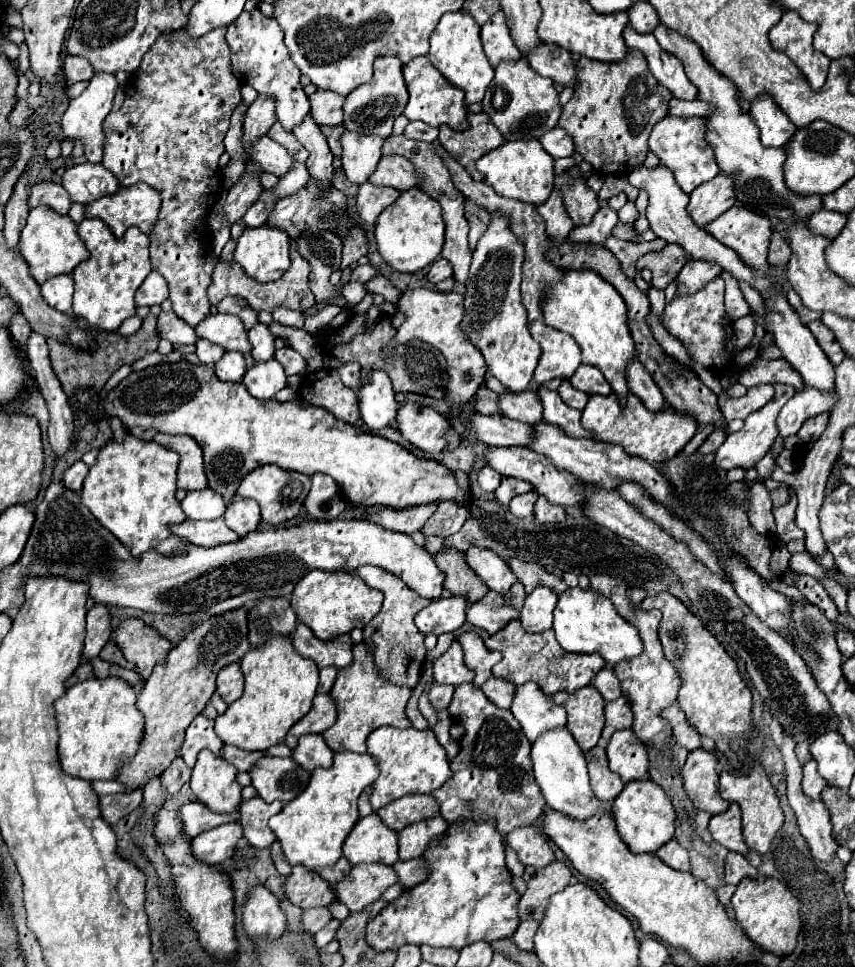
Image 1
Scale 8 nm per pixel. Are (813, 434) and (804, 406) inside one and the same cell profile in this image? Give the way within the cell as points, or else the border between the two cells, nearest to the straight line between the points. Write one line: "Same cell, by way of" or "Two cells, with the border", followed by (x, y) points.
Two cells, with the border (797, 435), (806, 419), (829, 412)

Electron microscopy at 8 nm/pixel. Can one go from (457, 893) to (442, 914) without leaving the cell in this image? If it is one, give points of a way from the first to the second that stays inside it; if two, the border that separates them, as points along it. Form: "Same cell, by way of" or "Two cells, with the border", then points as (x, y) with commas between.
Same cell, by way of (446, 905)

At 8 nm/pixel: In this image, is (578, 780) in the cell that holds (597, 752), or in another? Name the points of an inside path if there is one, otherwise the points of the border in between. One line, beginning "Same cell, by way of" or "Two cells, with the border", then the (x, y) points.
Two cells, with the border (583, 752), (587, 761), (592, 791), (594, 791), (594, 795), (598, 799), (601, 799), (609, 806)

